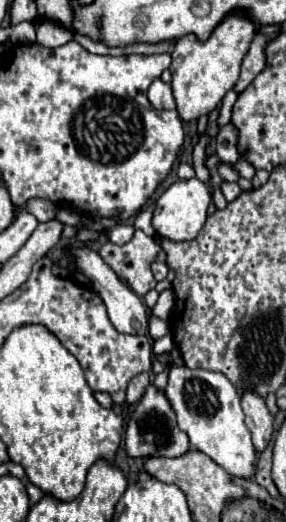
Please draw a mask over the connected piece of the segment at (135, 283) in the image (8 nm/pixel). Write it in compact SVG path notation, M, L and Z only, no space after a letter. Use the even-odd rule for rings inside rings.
M137 229L133 239L125 245L115 245L111 241L105 243L99 255L117 273L119 279L127 279L129 287L137 295L145 295L157 285L151 273L151 263L166 262L166 254L159 247L159 243L155 243L141 229Z

